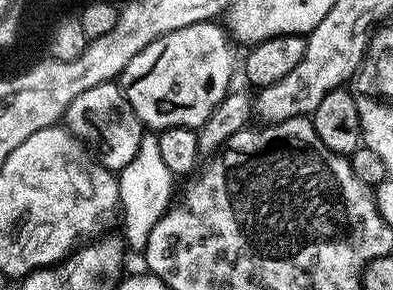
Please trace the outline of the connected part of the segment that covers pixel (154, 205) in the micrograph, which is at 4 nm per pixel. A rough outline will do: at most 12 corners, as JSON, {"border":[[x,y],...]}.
{"border":[[156,137],[117,174],[123,242],[144,251],[174,201]]}

